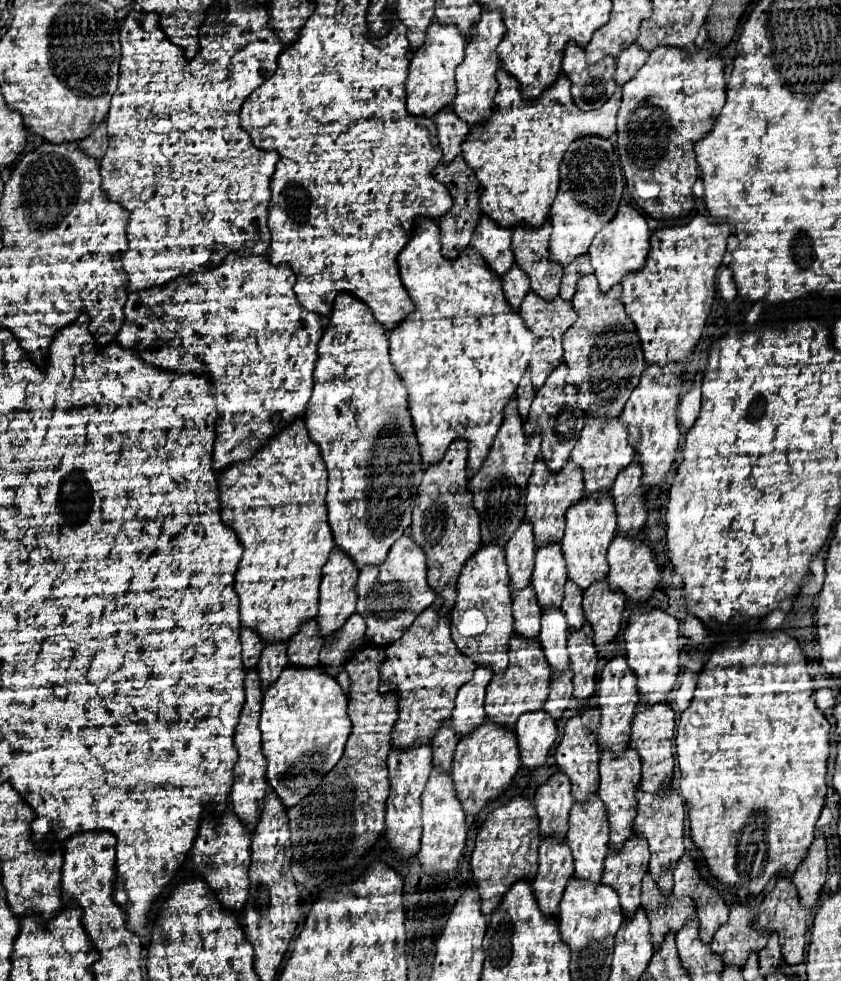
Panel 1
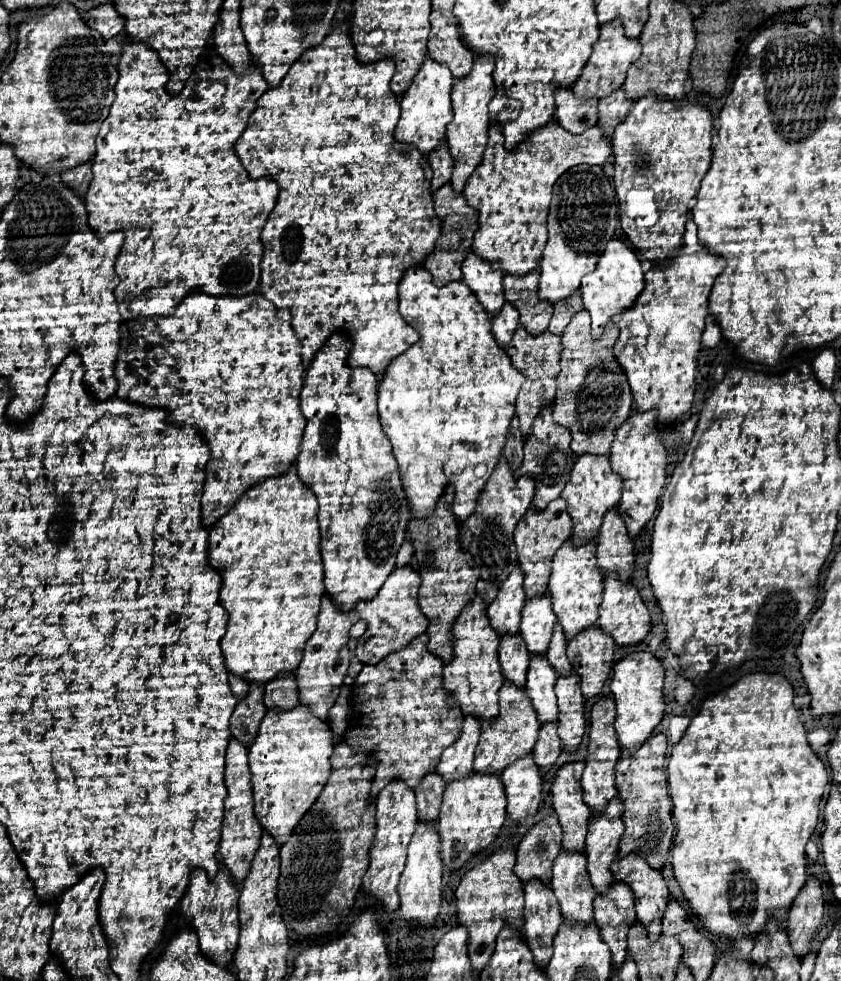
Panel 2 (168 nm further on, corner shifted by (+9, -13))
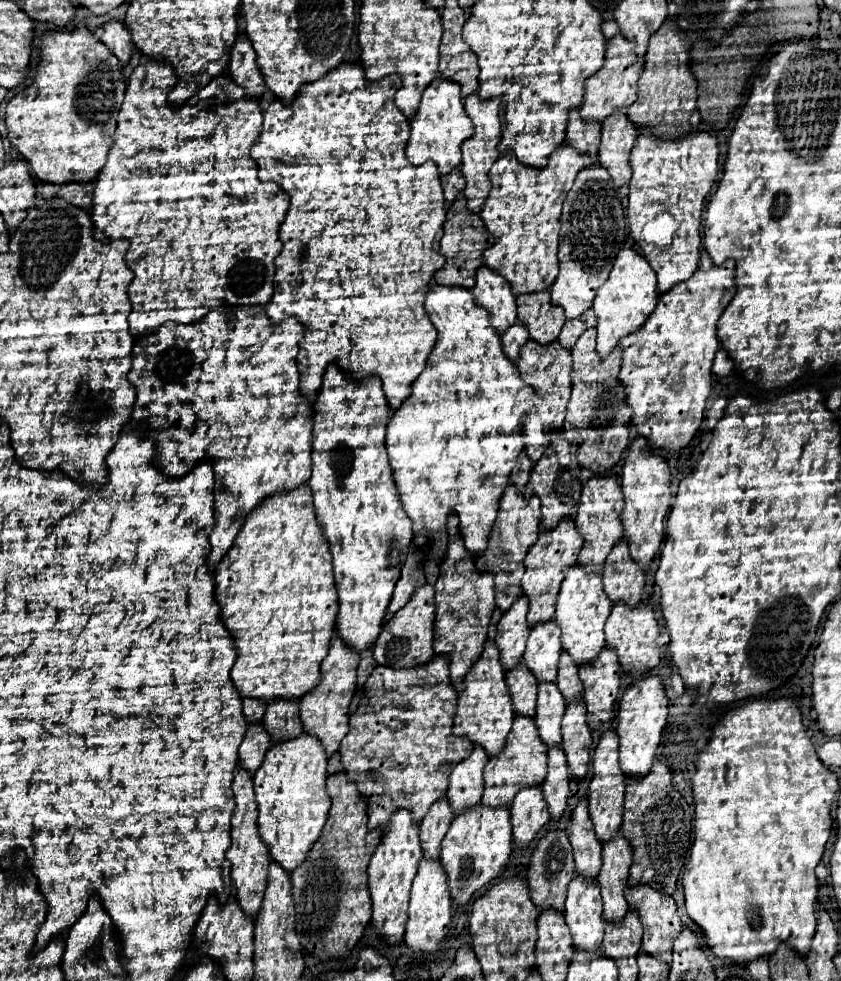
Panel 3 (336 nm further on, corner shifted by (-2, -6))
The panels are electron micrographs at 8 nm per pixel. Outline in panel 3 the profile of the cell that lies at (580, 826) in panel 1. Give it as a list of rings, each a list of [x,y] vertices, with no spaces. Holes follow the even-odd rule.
[[[580,874],[572,878],[572,882],[568,884],[564,916],[576,948],[592,948],[594,952],[600,950],[604,922],[598,880],[584,878]]]

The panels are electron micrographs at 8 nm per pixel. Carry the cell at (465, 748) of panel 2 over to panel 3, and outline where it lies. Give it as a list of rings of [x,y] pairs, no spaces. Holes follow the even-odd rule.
[[[474,746],[472,754],[454,766],[450,774],[450,788],[446,794],[454,814],[464,812],[466,808],[472,808],[474,804],[480,802],[484,792],[482,770],[486,760],[488,760],[486,750],[480,746]]]

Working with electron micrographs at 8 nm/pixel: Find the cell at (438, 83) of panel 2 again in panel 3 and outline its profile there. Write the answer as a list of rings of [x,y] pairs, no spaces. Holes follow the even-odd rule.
[[[436,76],[424,90],[420,106],[410,120],[410,140],[406,146],[406,158],[412,164],[424,164],[426,160],[436,162],[440,174],[448,174],[452,168],[460,164],[460,146],[466,138],[472,136],[472,122],[464,112],[460,84],[452,84],[452,80],[440,80]]]

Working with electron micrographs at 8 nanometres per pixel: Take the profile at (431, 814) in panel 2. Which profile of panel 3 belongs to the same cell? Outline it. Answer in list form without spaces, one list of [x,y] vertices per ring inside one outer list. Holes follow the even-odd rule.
[[[442,798],[432,804],[432,808],[428,810],[428,814],[424,816],[420,824],[420,840],[422,840],[424,856],[440,858],[440,842],[452,818],[454,818],[454,812],[450,808],[450,800]]]

